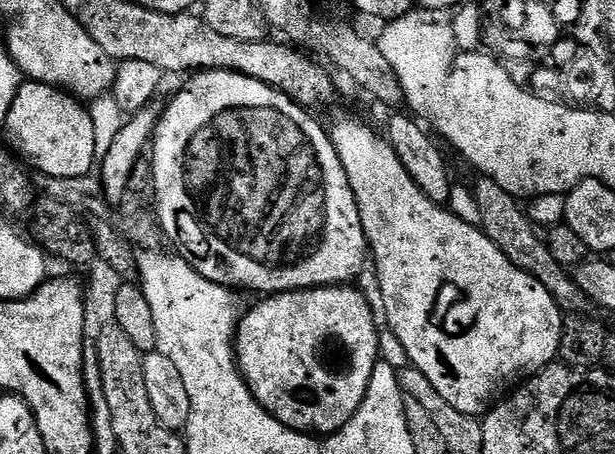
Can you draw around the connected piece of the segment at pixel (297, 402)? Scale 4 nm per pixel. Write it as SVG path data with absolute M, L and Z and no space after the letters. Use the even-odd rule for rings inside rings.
M338 285L336 287L307 287L303 291L282 291L280 293L270 294L262 303L257 303L253 308L246 310L242 314L241 321L237 325L237 334L235 336L235 350L237 352L237 366L241 369L241 375L245 379L245 384L251 389L251 393L271 413L282 423L296 431L303 431L310 435L324 437L334 435L359 409L363 397L367 393L367 385L371 385L371 377L375 365L379 361L379 324L373 320L373 311L369 308L369 303L356 291L353 285ZM315 317L315 331L309 331L309 321Z

